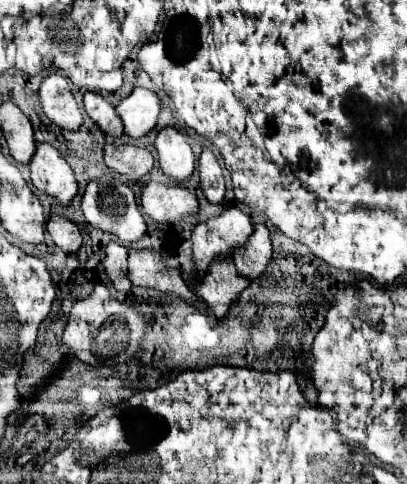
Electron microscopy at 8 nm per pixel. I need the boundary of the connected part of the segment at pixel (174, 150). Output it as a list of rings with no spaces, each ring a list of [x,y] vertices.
[[[165,127],[155,139],[155,149],[159,157],[161,171],[175,183],[189,181],[195,169],[193,151],[185,135],[175,127]]]

